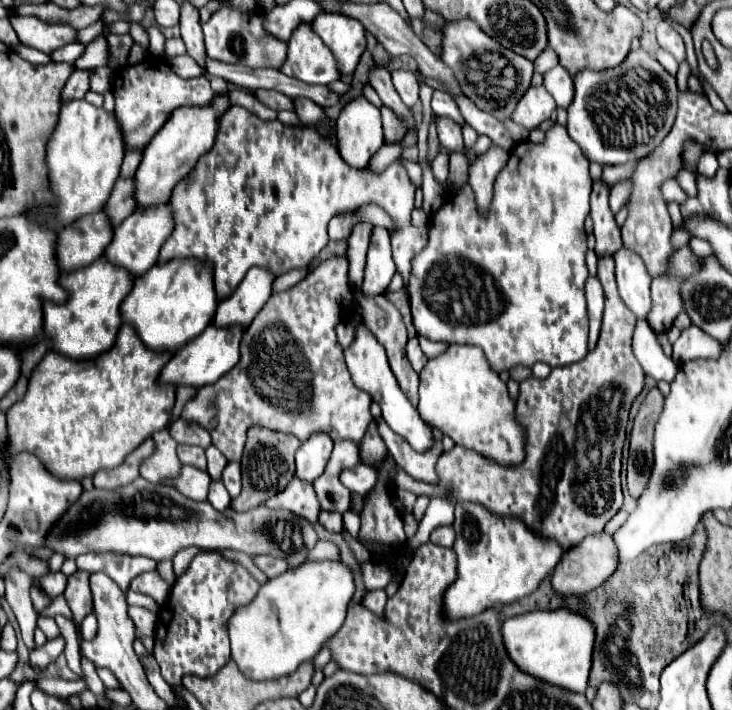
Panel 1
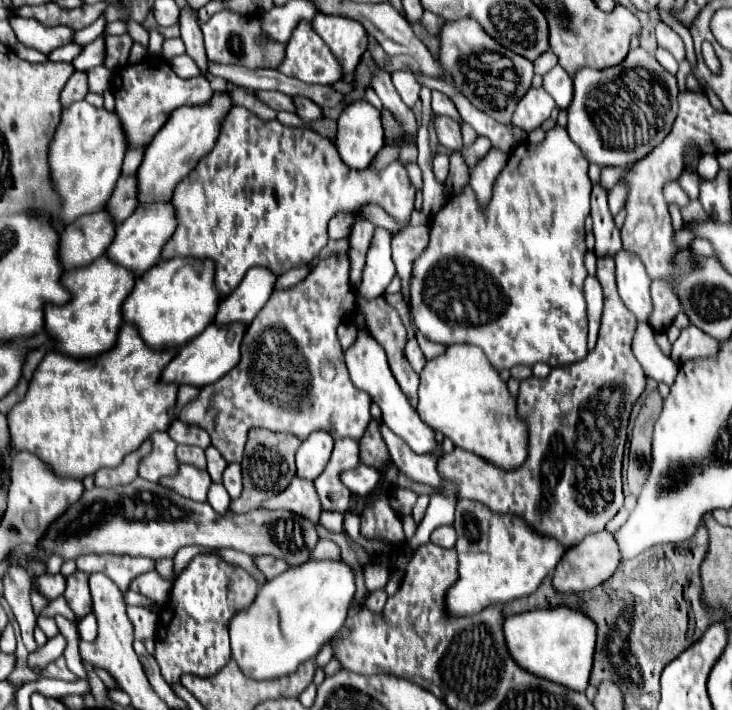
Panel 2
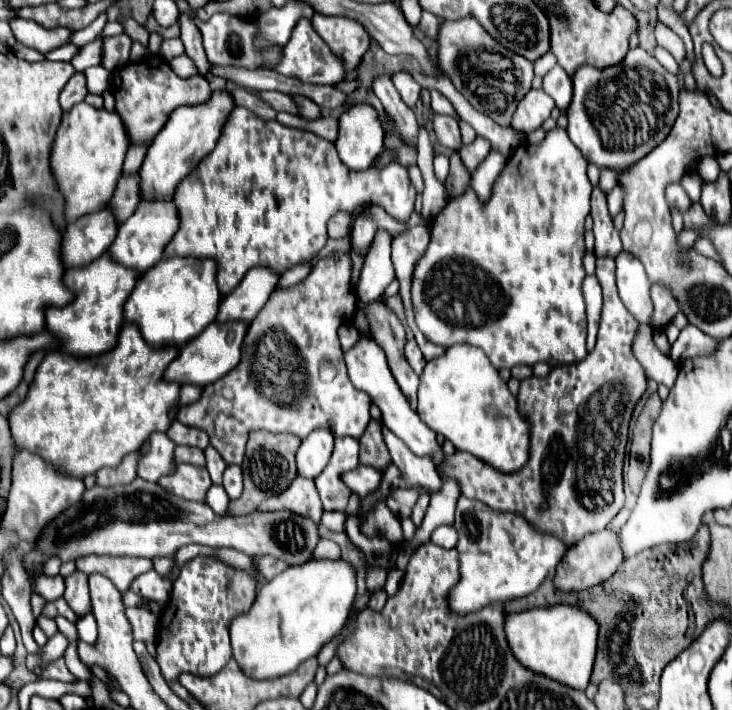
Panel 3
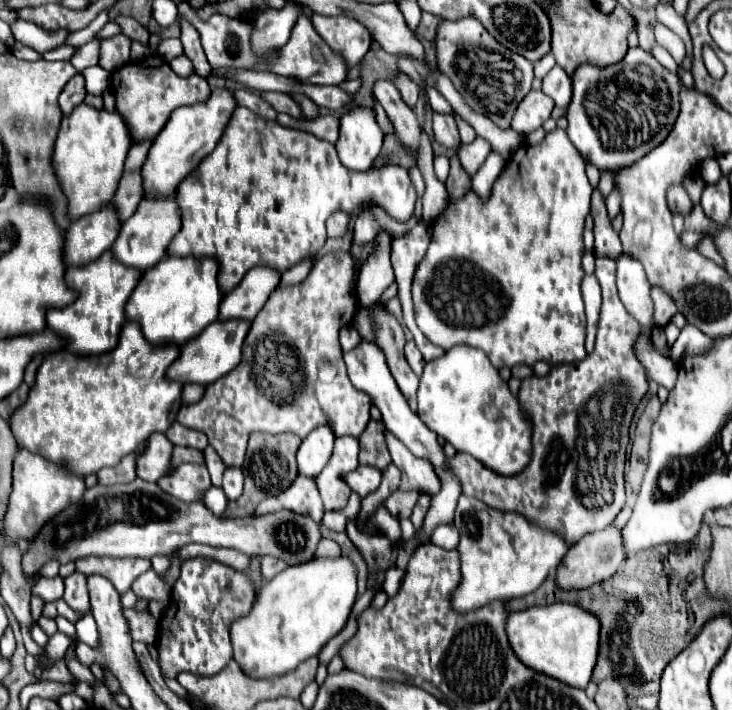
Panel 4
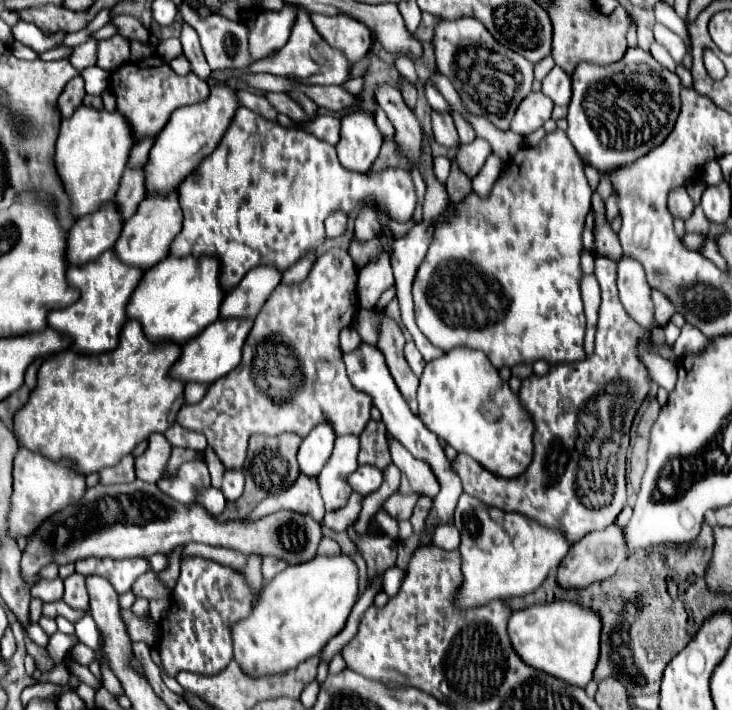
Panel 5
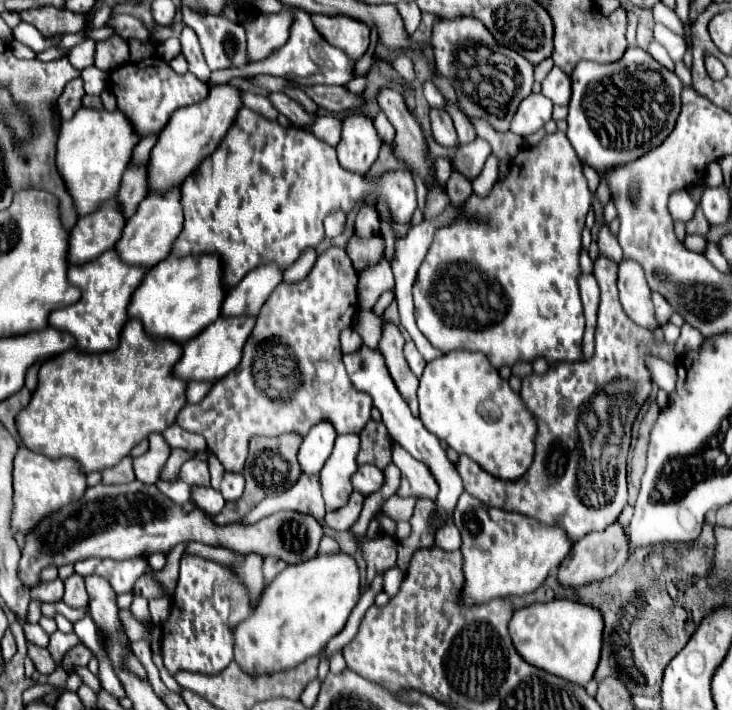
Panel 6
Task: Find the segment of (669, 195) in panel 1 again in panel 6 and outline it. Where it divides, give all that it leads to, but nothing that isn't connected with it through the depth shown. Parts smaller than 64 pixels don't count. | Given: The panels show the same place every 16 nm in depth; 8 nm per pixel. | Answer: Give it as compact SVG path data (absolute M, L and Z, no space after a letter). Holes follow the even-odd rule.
M674 192L672 196L670 196L670 206L674 208L674 220L682 220L682 222L686 222L686 220L690 220L692 218L692 214L694 214L694 210L696 210L696 204L694 204L694 200L688 196L688 192Z

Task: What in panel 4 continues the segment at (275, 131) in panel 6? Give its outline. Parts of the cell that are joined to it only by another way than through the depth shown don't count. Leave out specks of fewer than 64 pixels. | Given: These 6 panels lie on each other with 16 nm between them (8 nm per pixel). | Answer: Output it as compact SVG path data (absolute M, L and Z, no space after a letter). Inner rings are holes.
M238 106L214 152L208 154L176 188L182 226L166 248L166 256L214 258L218 262L218 286L222 294L228 294L254 266L270 266L276 272L286 272L294 264L316 256L326 242L326 220L338 210L352 212L352 208L358 208L364 202L382 206L398 222L408 222L414 212L416 190L402 166L390 164L380 170L370 168L366 172L352 172L340 164L334 144L310 132L280 126L276 120L262 120L248 108Z

